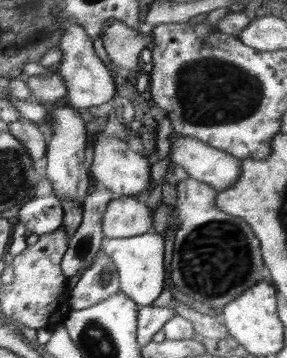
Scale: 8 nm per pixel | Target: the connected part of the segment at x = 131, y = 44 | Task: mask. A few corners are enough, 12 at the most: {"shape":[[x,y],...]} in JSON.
{"shape":[[122,21],[103,29],[110,61],[124,74],[138,68],[151,41]]}

